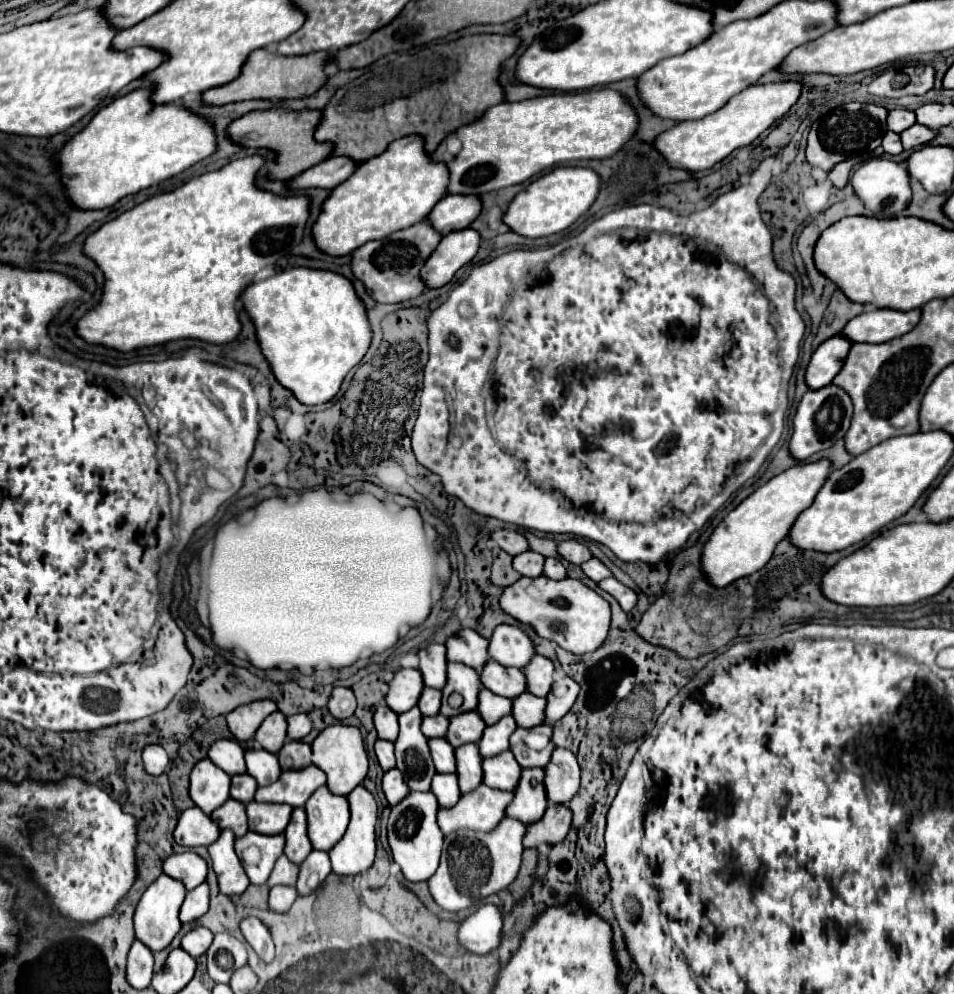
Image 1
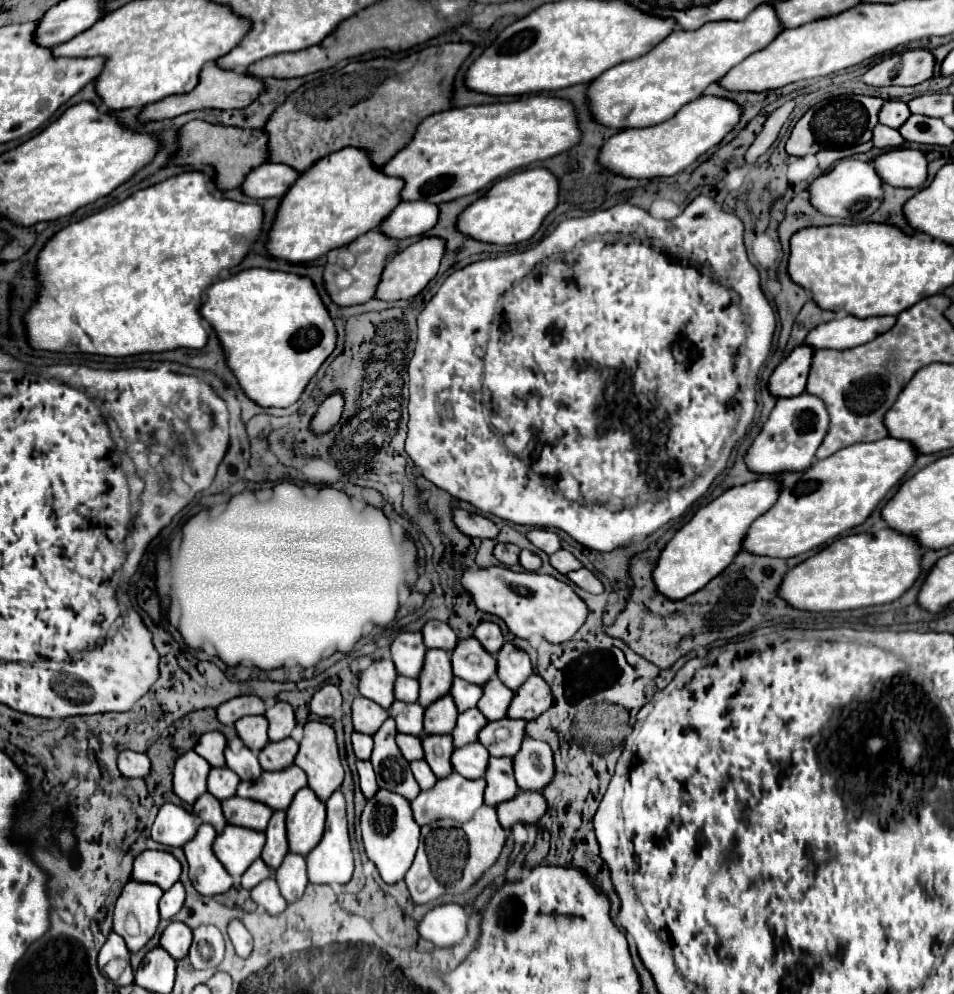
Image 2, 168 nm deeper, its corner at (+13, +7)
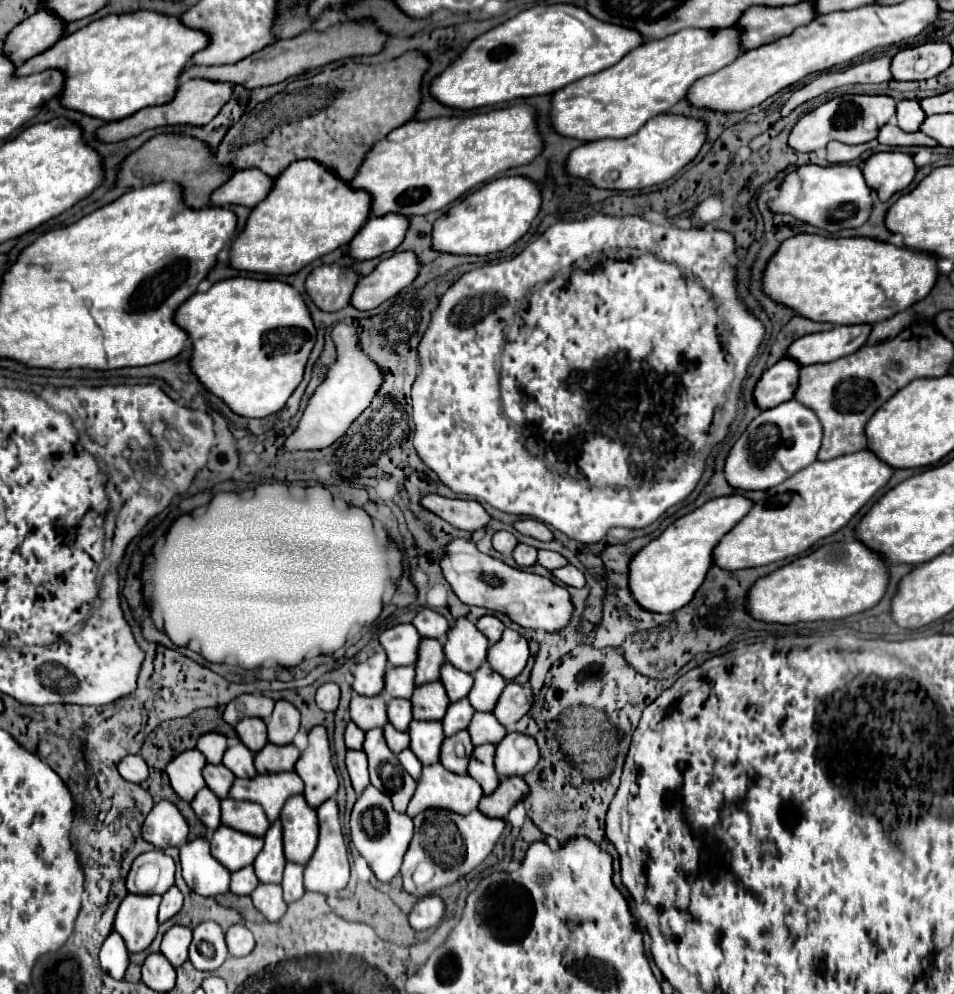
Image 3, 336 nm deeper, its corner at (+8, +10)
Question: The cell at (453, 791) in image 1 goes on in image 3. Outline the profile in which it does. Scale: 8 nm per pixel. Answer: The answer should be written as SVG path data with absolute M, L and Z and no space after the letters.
M405 749L397 755L401 759L401 765L405 767L405 771L409 771L409 775L413 775L413 779L421 779L421 761L417 759L417 755L411 751L411 749Z

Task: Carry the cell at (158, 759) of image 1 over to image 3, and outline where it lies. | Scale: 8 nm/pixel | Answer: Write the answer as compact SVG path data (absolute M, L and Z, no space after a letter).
M127 755L119 761L119 773L127 781L143 783L149 775L149 769L147 769L147 763L141 755Z

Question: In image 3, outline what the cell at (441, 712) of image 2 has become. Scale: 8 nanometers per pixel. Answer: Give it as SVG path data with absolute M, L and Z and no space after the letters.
M441 681L427 683L425 687L417 687L413 693L413 719L417 721L441 721L449 707L449 697Z

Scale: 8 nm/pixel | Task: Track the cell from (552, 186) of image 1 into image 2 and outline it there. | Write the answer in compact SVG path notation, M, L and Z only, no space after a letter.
M532 168L498 180L484 196L458 214L456 228L468 238L486 244L516 244L534 236L542 220L558 204L558 178L546 168Z

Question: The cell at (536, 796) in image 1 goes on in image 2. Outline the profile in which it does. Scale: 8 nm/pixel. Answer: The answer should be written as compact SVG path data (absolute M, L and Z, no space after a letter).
M490 758L484 780L486 780L484 804L488 806L498 806L500 802L514 798L518 792L510 758Z

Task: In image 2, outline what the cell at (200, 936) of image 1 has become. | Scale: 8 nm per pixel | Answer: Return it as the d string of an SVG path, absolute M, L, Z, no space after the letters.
M170 922L160 936L160 946L174 958L180 960L188 954L192 942L192 930L182 922Z

